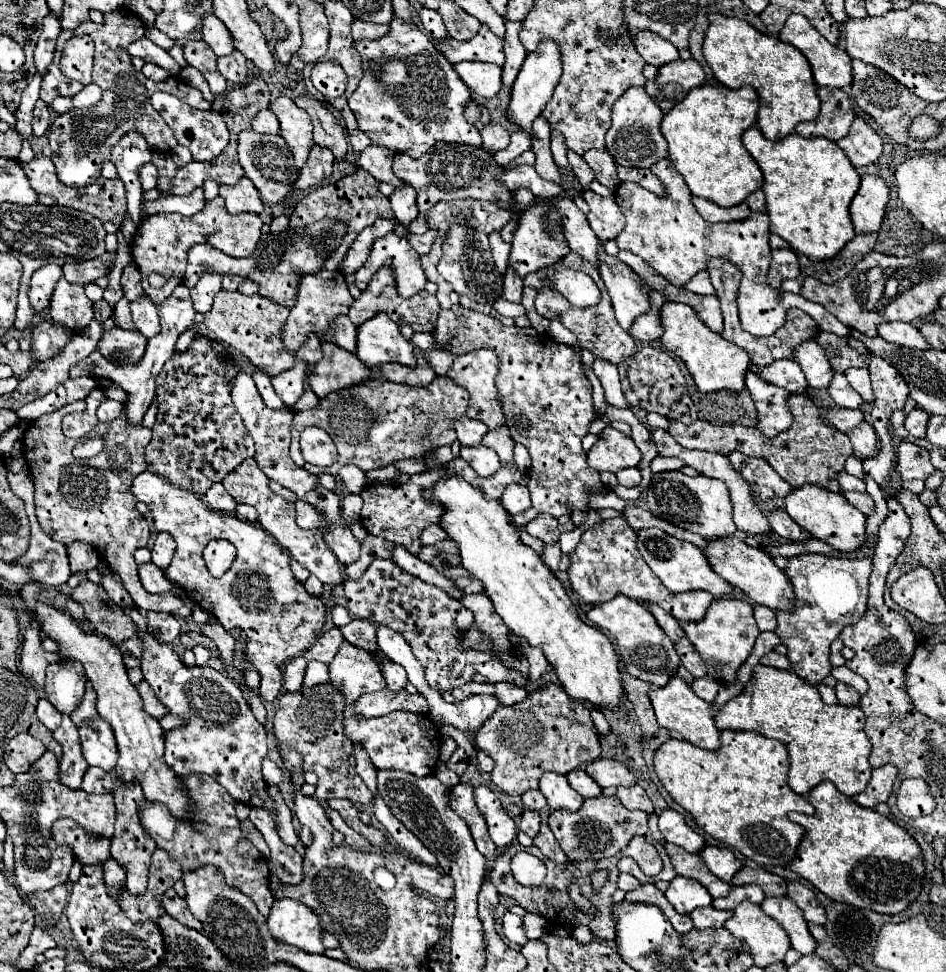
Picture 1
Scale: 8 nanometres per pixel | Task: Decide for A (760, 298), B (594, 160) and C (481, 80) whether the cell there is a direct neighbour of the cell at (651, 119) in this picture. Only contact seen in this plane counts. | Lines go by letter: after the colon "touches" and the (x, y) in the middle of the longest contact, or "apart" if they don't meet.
A: touches (657, 161)
B: touches (611, 156)
C: apart

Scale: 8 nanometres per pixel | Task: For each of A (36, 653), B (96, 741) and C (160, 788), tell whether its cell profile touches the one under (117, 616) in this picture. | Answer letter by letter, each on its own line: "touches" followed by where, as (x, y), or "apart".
A: apart
B: apart
C: touches (106, 637)

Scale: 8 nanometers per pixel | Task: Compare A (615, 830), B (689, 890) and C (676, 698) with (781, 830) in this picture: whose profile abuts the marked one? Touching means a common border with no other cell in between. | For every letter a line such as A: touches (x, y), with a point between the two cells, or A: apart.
A: apart
B: apart
C: touches (703, 747)

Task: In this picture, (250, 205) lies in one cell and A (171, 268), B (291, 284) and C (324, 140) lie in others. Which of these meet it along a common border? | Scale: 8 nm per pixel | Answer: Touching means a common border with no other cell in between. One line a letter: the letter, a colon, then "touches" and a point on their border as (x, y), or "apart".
A: touches (237, 213)
B: apart
C: apart

